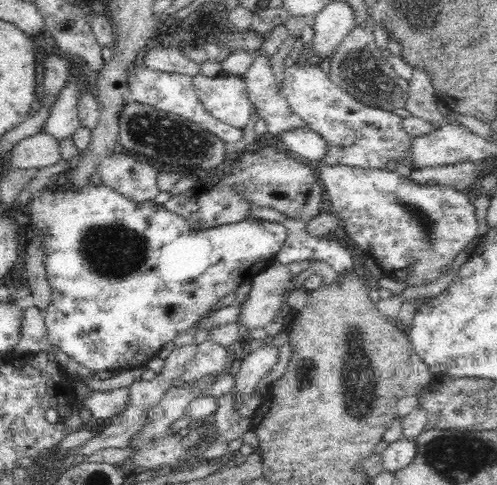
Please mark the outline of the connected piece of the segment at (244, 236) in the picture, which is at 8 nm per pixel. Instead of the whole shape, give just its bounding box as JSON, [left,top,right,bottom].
[26,184,286,370]

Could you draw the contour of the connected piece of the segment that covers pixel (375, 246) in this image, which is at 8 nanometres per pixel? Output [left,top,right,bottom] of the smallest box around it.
[316,162,476,286]

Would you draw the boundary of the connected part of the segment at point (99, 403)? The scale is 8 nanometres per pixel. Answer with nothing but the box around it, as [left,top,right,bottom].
[81,386,129,422]

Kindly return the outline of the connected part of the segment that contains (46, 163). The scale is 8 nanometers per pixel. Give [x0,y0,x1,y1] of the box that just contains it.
[10,132,61,168]

